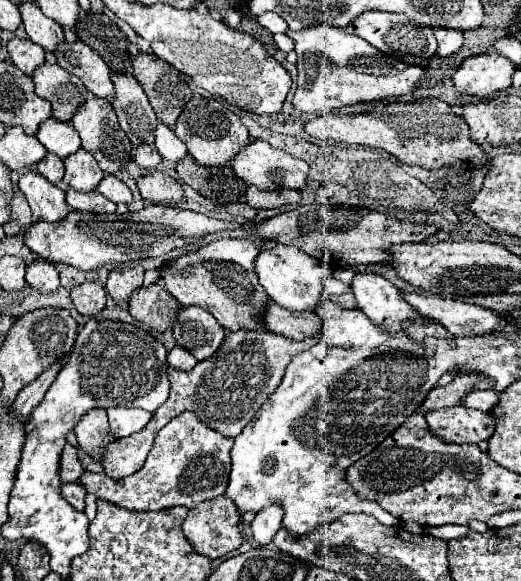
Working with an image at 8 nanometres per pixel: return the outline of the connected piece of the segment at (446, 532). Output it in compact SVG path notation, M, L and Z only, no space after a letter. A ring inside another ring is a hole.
M446 524L446 526L436 526L436 528L428 528L426 530L430 536L440 538L440 540L456 540L456 538L464 538L468 534L468 526L460 526L460 524Z

